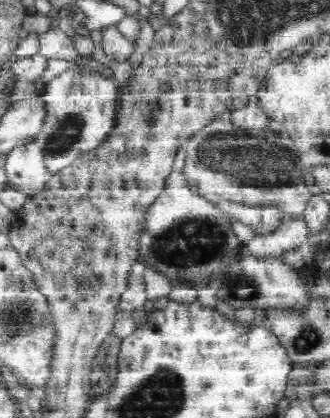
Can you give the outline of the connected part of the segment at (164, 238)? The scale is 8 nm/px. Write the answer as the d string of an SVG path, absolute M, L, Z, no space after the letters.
M172 170L167 179L166 189L158 196L146 217L146 233L140 241L139 260L145 265L156 266L170 281L190 279L196 281L196 266L222 263L228 253L246 253L245 241L236 236L236 220L220 210L217 201L200 195L192 189L189 179Z

